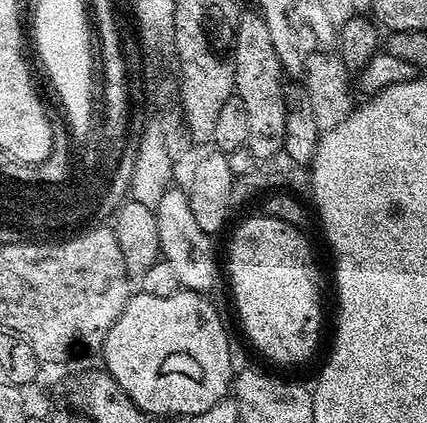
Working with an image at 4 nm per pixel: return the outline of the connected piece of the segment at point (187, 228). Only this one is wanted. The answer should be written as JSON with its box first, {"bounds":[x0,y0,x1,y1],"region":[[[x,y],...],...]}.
{"bounds":[156,188,222,292],"region":[[[169,188],[158,200],[156,219],[158,220],[158,240],[160,256],[170,268],[174,268],[181,287],[197,292],[212,292],[216,281],[222,278],[222,266],[216,263],[216,246],[213,235],[202,232],[201,226],[194,220],[194,212],[190,212],[188,195],[183,189]]]}

